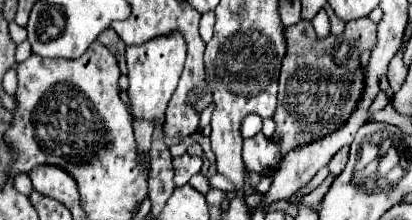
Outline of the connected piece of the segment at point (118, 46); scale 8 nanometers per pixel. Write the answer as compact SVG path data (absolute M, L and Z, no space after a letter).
M107 28L107 30L103 30L103 32L99 34L97 40L99 40L103 46L107 46L107 48L115 54L115 58L119 60L121 72L127 74L127 68L125 68L125 42L117 36L117 32L111 30L111 28Z

